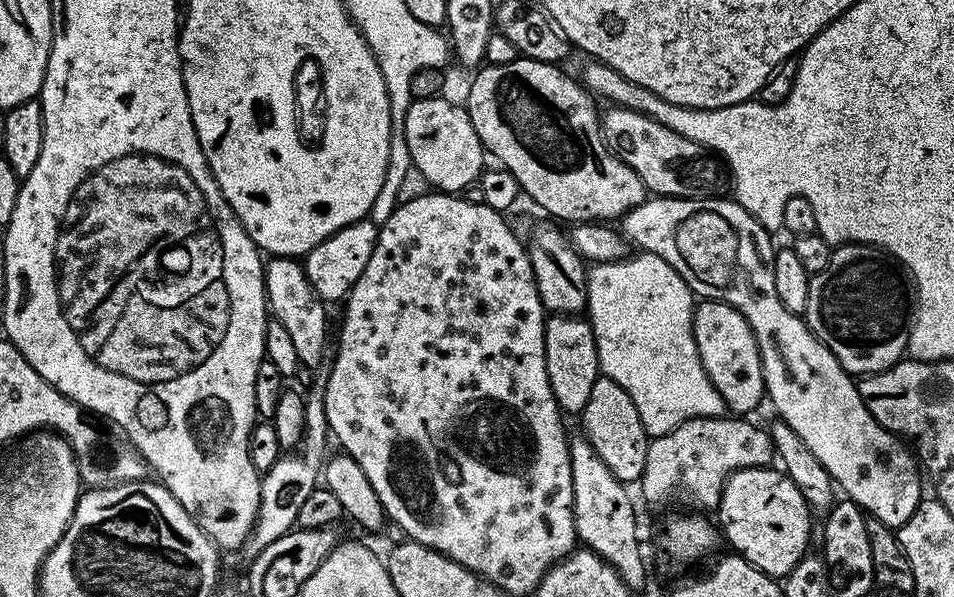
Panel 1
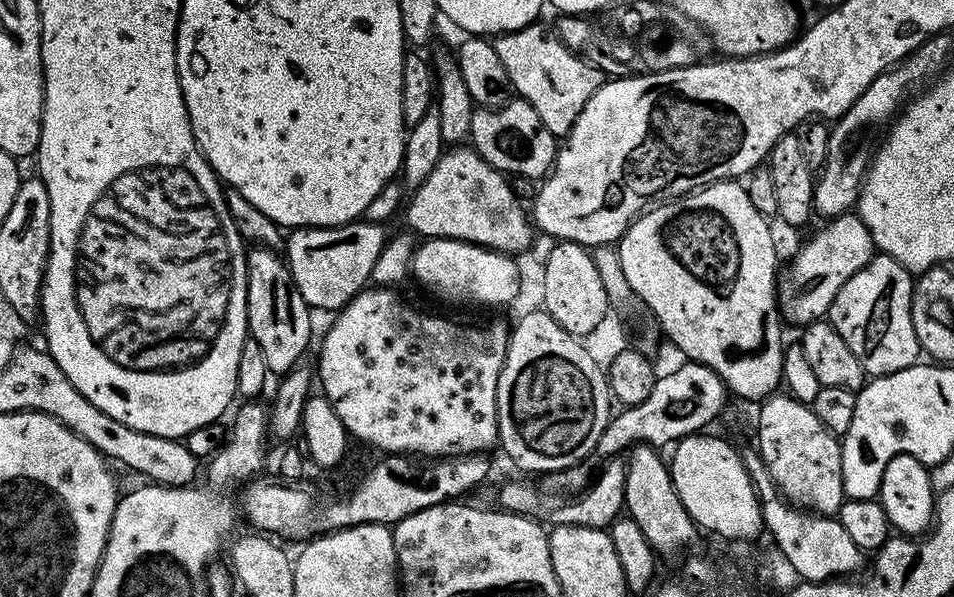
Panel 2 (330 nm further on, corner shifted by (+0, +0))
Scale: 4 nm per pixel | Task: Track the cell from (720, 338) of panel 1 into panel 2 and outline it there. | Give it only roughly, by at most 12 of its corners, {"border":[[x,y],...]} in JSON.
{"border":[[839,215],[779,277],[787,323],[823,321],[872,261],[859,215]]}

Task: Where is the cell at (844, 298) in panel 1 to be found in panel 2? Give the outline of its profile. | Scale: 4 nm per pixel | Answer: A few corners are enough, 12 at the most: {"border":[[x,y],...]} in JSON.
{"border":[[872,261],[826,320],[869,377],[917,363],[913,273]]}

